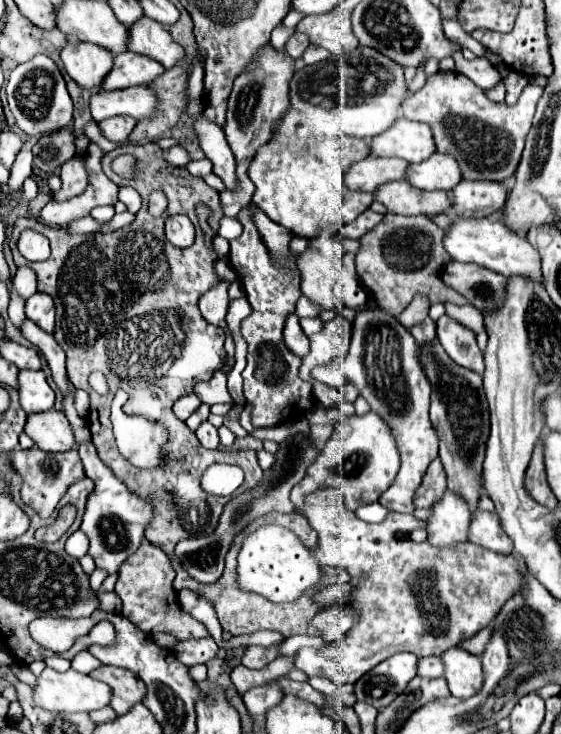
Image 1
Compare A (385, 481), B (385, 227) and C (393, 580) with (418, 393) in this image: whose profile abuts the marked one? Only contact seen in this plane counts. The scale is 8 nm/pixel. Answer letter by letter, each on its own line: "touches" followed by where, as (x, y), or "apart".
A: touches (396, 449)
B: touches (384, 310)
C: touches (399, 512)

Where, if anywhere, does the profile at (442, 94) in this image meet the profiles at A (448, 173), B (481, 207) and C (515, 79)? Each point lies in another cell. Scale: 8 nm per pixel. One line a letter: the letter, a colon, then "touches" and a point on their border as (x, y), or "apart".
A: touches (454, 159)
B: touches (485, 181)
C: touches (518, 98)

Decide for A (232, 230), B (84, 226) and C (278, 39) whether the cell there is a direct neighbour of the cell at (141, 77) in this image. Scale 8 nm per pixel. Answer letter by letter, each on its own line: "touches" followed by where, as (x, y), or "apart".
A: apart
B: apart
C: apart

